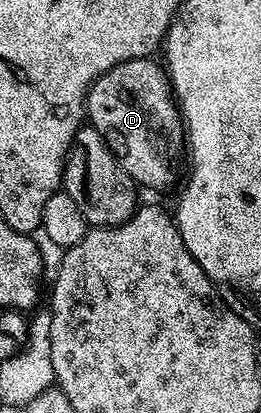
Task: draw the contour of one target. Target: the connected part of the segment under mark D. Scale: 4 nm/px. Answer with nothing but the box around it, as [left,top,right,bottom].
[85,57,179,190]

